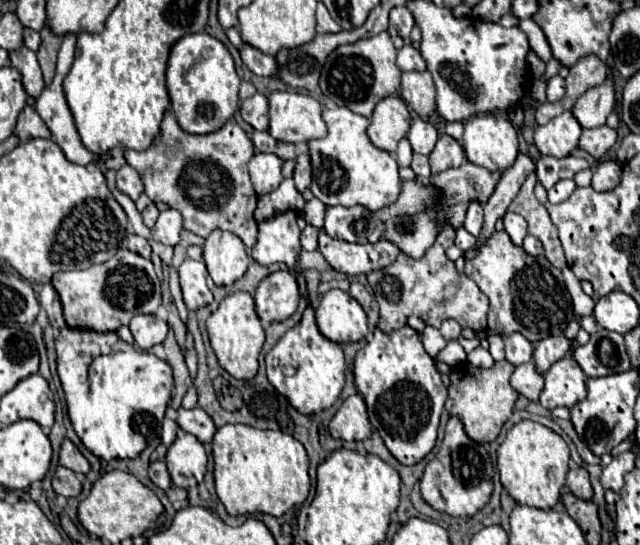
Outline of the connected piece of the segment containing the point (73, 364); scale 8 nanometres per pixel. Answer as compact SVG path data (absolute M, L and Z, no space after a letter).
M65 326L59 330L59 336L55 338L55 348L57 348L57 374L65 390L69 418L85 448L93 452L97 458L107 462L115 458L121 460L137 458L149 446L149 442L161 434L161 422L173 388L171 366L145 350L139 350L139 356L121 356L133 352L135 348L123 342L115 332L95 332Z

